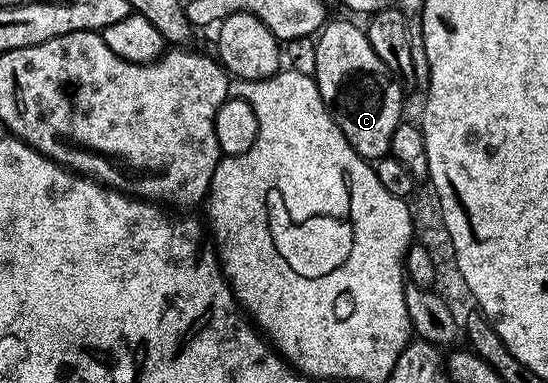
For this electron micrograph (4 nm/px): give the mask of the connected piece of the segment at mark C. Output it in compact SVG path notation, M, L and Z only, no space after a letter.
M344 18L329 21L315 42L316 87L342 136L346 136L350 148L362 159L377 160L387 155L392 148L394 128L402 120L400 109L404 106L405 91L400 83L382 64L378 52L374 52L367 33Z

